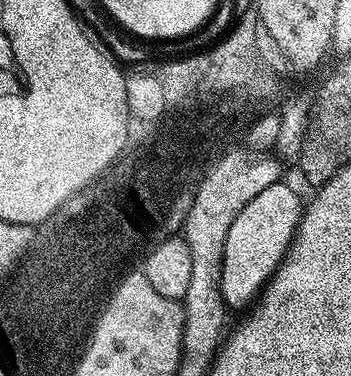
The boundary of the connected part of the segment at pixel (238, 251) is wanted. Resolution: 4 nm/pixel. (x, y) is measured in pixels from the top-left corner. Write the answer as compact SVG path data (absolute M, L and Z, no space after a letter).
M284 184L266 187L266 191L261 191L257 197L250 199L250 203L246 203L246 207L242 207L234 223L230 224L221 264L221 294L225 306L232 309L251 306L275 276L288 254L288 248L292 246L296 230L300 228L302 201L300 205L299 195Z

